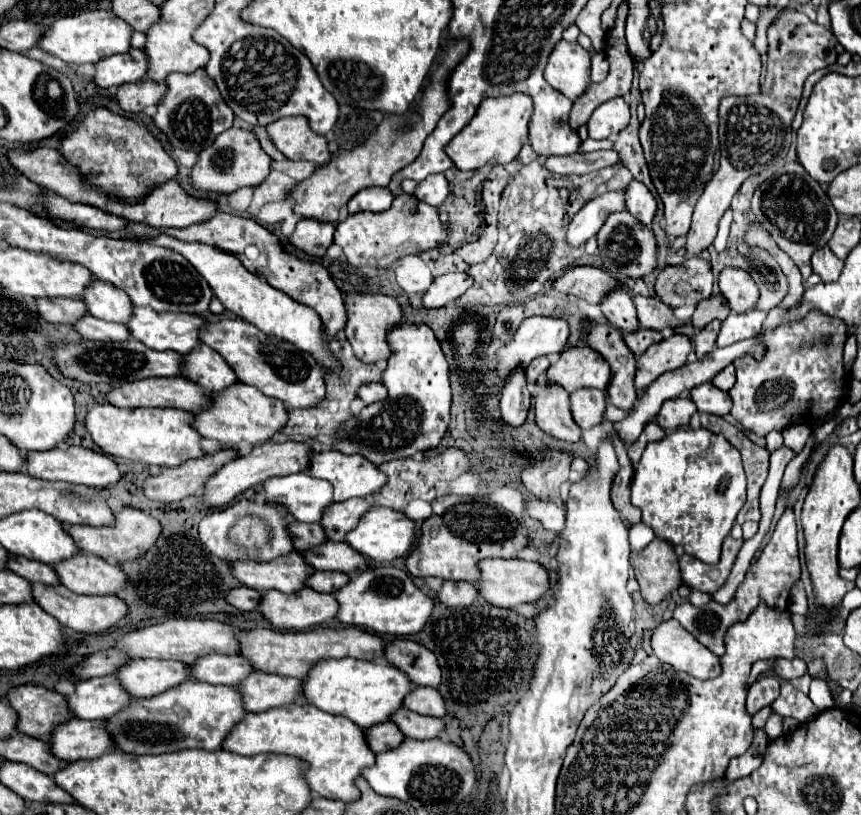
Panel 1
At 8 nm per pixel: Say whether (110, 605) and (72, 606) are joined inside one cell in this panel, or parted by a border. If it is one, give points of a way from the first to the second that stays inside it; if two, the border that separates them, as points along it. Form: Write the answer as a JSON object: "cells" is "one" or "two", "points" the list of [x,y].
{"cells":"one","points":[[88,610]]}

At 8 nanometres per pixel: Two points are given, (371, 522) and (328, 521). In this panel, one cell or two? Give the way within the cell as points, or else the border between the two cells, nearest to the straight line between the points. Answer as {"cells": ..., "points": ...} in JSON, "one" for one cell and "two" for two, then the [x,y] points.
{"cells":"two","points":[[344,541],[345,536],[347,536],[347,534],[351,532],[351,530],[354,530],[357,527],[357,524],[361,521],[361,518],[374,505]]}

